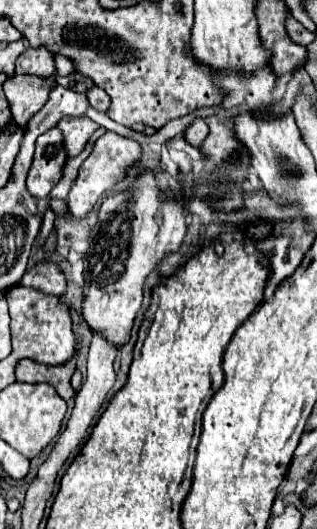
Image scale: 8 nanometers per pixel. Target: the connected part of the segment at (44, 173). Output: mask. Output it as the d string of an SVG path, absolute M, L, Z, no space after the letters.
M52 129L36 139L36 153L26 177L26 187L34 199L46 199L60 181L64 167L64 149L60 149L60 131Z

